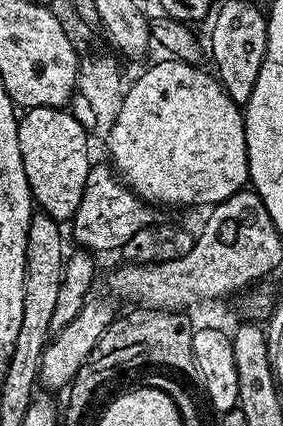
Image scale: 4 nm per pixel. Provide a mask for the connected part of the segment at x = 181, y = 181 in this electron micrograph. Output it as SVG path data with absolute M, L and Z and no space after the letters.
M163 57L160 63L152 65L148 71L143 71L135 79L135 84L128 86L123 93L121 111L113 129L108 133L106 140L106 154L109 156L110 166L116 175L135 192L139 198L149 205L164 203L167 207L203 207L214 205L233 197L237 192L248 186L247 177L247 146L245 145L245 125L243 124L243 111L240 104L233 102L226 94L219 79L210 70L202 71L202 66L194 63L182 63L174 57Z

